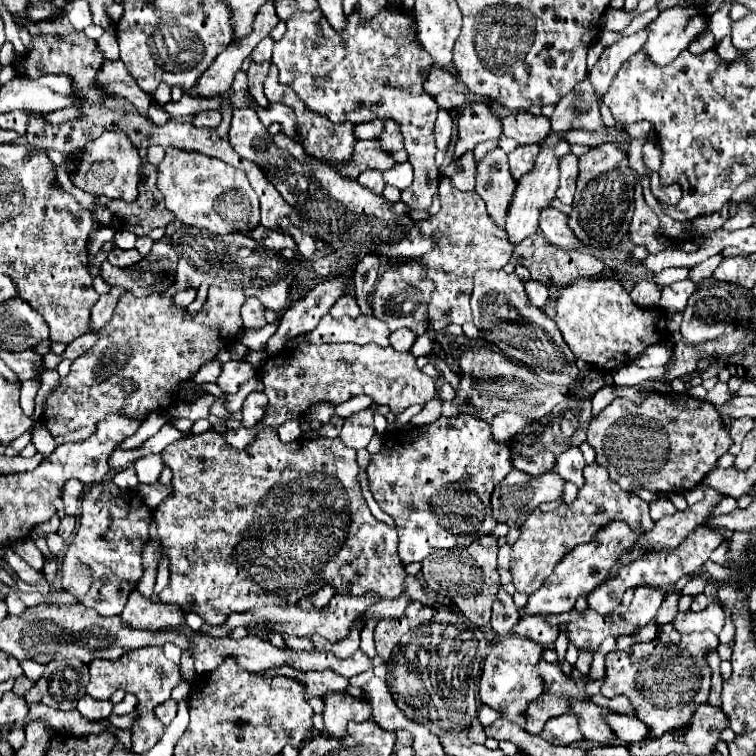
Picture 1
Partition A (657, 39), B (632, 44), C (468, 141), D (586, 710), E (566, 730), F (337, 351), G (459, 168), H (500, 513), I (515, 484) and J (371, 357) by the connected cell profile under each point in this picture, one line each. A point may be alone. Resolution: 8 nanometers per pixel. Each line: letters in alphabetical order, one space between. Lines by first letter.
A
B
C
D
E
F J
G
H I

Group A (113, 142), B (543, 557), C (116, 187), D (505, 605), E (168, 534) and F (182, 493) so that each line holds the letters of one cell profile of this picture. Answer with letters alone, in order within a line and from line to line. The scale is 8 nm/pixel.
A C
B
D
E F

